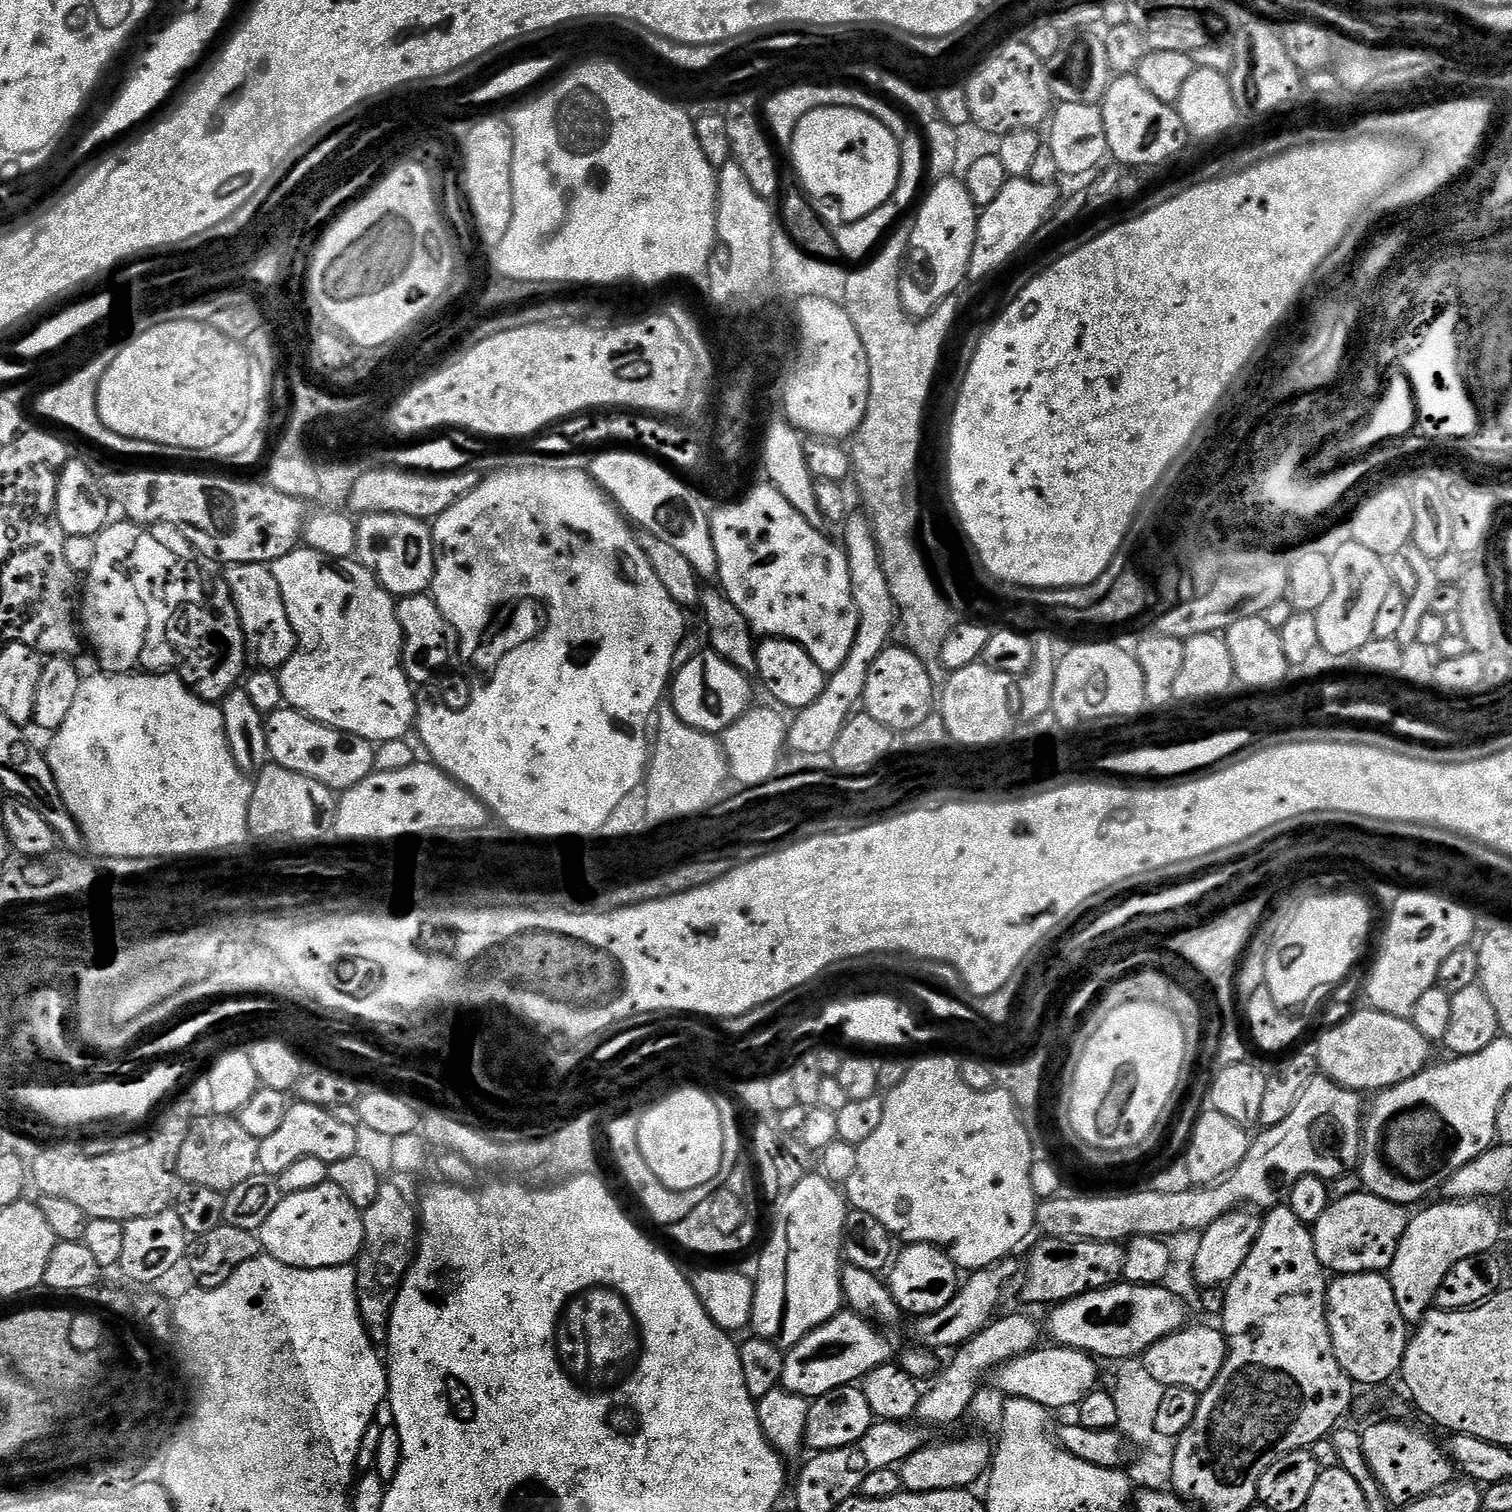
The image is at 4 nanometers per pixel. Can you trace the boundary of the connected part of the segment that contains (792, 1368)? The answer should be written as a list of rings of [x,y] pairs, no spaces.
[[[841,1310],[833,1320],[818,1326],[802,1342],[787,1349],[780,1387],[799,1396],[815,1398],[855,1385],[864,1379],[864,1375],[880,1364],[893,1359],[892,1348],[883,1336],[881,1329],[872,1321],[864,1319],[851,1310]]]

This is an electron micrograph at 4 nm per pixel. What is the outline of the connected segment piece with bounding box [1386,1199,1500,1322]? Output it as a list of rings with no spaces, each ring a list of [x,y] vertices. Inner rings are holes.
[[[1445,1199],[1443,1203],[1429,1203],[1424,1206],[1429,1208],[1421,1207],[1421,1212],[1409,1219],[1402,1242],[1398,1242],[1398,1254],[1394,1254],[1394,1262],[1386,1273],[1398,1310],[1402,1310],[1402,1318],[1409,1322],[1419,1322],[1428,1315],[1436,1303],[1438,1286],[1442,1286],[1446,1274],[1458,1262],[1474,1258],[1474,1254],[1492,1252],[1500,1240],[1500,1220],[1484,1200]]]

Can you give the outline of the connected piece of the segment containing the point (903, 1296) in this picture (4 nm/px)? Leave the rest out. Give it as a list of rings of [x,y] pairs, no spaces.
[[[909,1244],[903,1250],[905,1252],[901,1256],[899,1253],[891,1261],[890,1271],[886,1276],[888,1289],[892,1291],[896,1305],[907,1315],[909,1312],[912,1318],[929,1316],[942,1310],[942,1306],[946,1306],[946,1302],[950,1302],[956,1296],[956,1265],[943,1248],[935,1248],[932,1244]]]

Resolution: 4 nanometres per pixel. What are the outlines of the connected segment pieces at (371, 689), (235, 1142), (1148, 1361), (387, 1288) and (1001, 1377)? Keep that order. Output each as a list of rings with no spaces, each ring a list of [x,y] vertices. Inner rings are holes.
[[[298,546],[290,554],[273,560],[270,567],[274,578],[278,581],[278,590],[282,590],[282,602],[286,602],[286,614],[290,618],[290,626],[294,626],[294,634],[296,635],[294,654],[278,670],[284,704],[304,716],[309,716],[311,720],[316,720],[320,724],[325,724],[331,728],[337,728],[346,734],[354,734],[363,740],[379,742],[405,739],[409,735],[407,732],[411,733],[413,731],[418,705],[416,705],[416,696],[412,693],[413,681],[409,680],[408,675],[404,672],[404,635],[402,634],[402,626],[398,622],[396,600],[392,593],[386,591],[377,582],[376,575],[363,568],[359,560],[355,558],[347,560],[330,558],[326,554],[318,554],[318,550],[307,546]]]
[[[197,1115],[189,1124],[186,1138],[178,1150],[176,1174],[183,1183],[207,1186],[209,1190],[227,1194],[234,1186],[246,1182],[246,1178],[257,1175],[260,1142],[241,1126],[236,1116],[207,1115]]]
[[[1194,1324],[1179,1328],[1174,1334],[1154,1342],[1154,1346],[1144,1351],[1142,1361],[1147,1373],[1165,1389],[1189,1388],[1203,1394],[1222,1370],[1228,1356],[1223,1331],[1219,1327],[1207,1328],[1204,1324]]]
[[[381,1183],[378,1198],[363,1209],[364,1248],[355,1261],[356,1297],[360,1317],[373,1341],[384,1342],[388,1338],[388,1323],[396,1301],[394,1289],[404,1279],[412,1265],[418,1243],[418,1212],[404,1192],[396,1184]]]
[[[1037,1346],[1031,1352],[1016,1356],[997,1368],[994,1373],[996,1388],[1004,1392],[1005,1397],[1030,1398],[1030,1402],[1038,1402],[1038,1406],[1049,1410],[1075,1409],[1090,1393],[1097,1391],[1097,1361],[1088,1353],[1080,1352],[1076,1348],[1044,1347]]]

